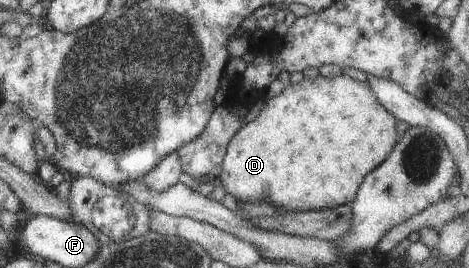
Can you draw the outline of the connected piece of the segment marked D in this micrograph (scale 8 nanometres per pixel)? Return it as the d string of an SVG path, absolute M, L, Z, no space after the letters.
M340 74L334 78L318 76L315 78L303 77L298 83L285 86L285 88L273 98L270 98L265 108L254 118L238 130L238 133L229 143L229 148L223 164L223 172L217 178L218 183L224 185L228 193L237 200L259 202L260 200L271 201L271 204L284 208L287 211L307 212L310 210L323 210L336 208L344 204L352 205L357 198L365 177L373 172L394 151L395 145L400 140L398 135L398 118L374 95L373 88L368 82L358 81Z

